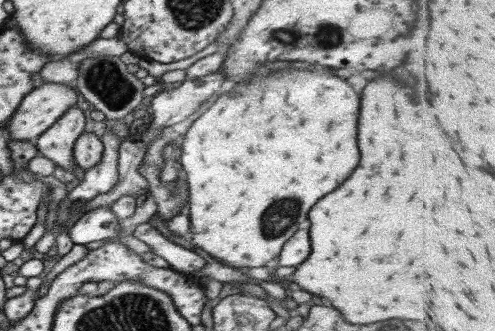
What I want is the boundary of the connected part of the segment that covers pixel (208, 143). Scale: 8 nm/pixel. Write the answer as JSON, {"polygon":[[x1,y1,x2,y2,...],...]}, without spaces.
{"polygon":[[290,66,282,70,270,70,254,76,248,82,236,83,229,93,220,94,209,108,206,108,196,118,186,133,179,140,177,163,179,164,187,188,187,210,190,232,188,238,198,248,210,256,222,260,230,268,265,267,268,260,278,256,281,246,298,230,298,224,306,220,306,212,310,206,322,198,324,194,332,192,358,164,358,148,356,148,356,122,358,122,358,94,350,88,350,84,330,70,324,72,322,66]]}

